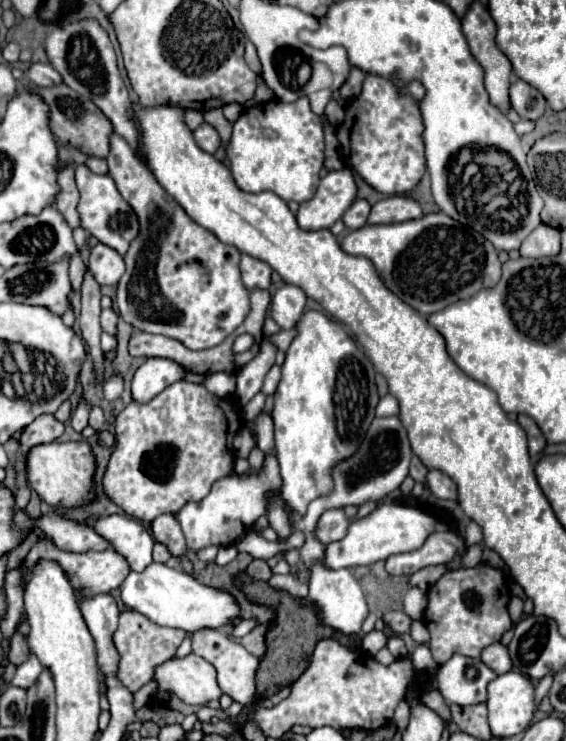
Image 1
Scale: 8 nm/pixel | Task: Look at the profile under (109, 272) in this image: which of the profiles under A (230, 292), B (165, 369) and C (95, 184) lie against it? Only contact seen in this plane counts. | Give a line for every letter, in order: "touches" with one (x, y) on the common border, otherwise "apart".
A: touches (123, 272)
B: apart
C: touches (112, 248)

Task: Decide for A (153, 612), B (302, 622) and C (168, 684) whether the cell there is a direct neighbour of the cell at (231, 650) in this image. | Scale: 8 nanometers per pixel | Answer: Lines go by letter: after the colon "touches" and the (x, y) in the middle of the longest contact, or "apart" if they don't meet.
A: touches (207, 628)
B: touches (254, 679)
C: touches (213, 667)

